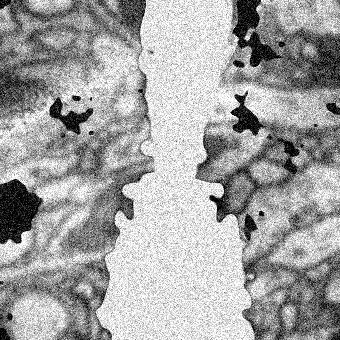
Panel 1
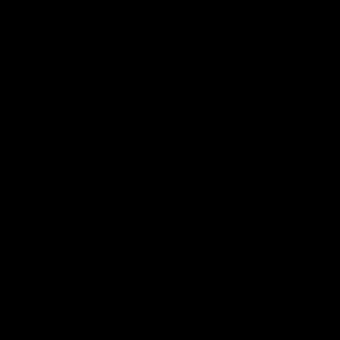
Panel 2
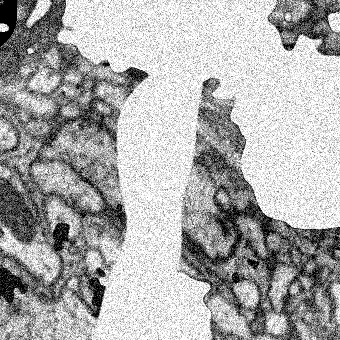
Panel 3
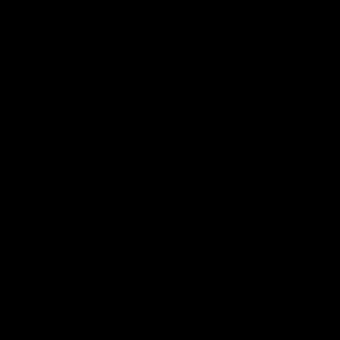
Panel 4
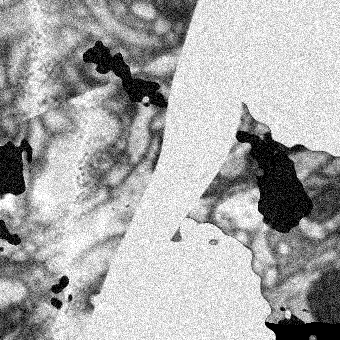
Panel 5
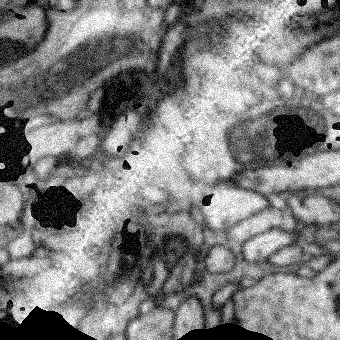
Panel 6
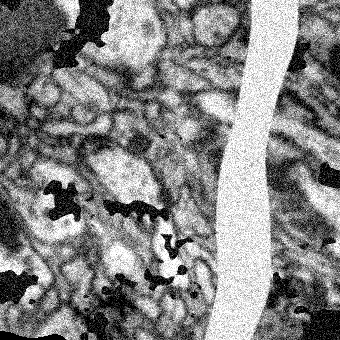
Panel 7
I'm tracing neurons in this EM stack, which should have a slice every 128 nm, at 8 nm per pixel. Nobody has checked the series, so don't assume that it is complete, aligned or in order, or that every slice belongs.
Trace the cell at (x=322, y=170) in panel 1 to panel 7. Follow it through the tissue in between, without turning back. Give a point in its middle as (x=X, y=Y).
(x=133, y=183)

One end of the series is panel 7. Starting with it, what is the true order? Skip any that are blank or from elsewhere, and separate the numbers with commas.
7, 3, 1, 5, 6

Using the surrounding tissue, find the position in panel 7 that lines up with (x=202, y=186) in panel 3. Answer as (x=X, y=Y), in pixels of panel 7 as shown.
(x=153, y=178)

